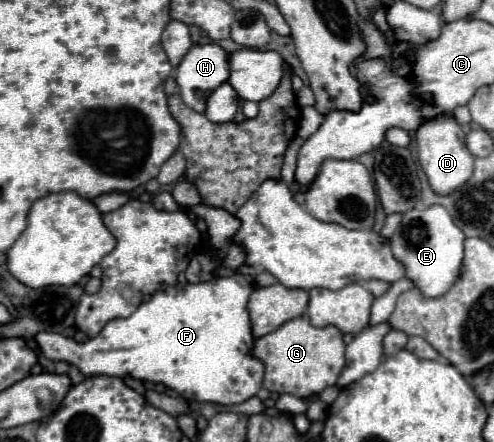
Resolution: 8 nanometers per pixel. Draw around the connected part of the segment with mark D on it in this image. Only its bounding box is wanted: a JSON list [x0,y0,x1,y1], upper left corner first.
[415,114,475,194]

